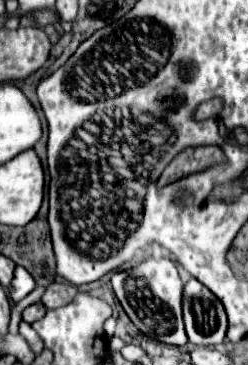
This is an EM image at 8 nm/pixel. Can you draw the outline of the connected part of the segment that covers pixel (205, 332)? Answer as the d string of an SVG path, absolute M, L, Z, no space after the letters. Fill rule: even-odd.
M191 278L183 290L183 320L191 344L215 346L225 342L225 308L219 298L195 278Z

